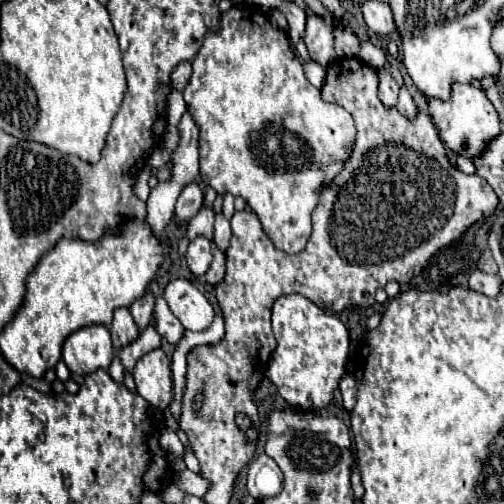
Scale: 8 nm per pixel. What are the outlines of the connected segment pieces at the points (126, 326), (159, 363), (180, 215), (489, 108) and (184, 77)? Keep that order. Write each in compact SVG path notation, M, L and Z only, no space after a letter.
M117 308L115 310L113 324L111 324L109 332L111 332L111 338L113 338L115 350L131 344L131 340L135 340L135 336L139 336L139 328L133 322L133 316L131 316L129 308Z
M161 348L141 356L133 370L137 392L157 410L165 410L173 400L171 360Z
M197 182L187 184L177 198L177 206L175 206L177 222L189 224L189 220L201 210L201 202L203 202L203 188Z
M453 82L451 98L447 102L443 102L439 98L425 98L425 100L429 106L429 114L433 118L433 124L439 130L441 140L455 154L461 154L465 158L475 158L475 156L479 156L479 152L483 152L483 148L487 146L487 140L491 140L491 136L497 136L501 132L501 122L499 122L499 116L497 116L493 104L487 100L483 90L479 90L471 84Z
M181 62L175 72L173 72L173 84L177 90L183 90L187 84L189 84L189 78L191 78L191 62Z

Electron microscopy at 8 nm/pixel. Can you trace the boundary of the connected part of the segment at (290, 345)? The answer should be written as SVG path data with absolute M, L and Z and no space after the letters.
M289 294L275 300L271 326L277 348L271 354L265 376L277 386L279 396L299 412L317 412L329 406L339 380L345 376L349 354L349 330L345 324L305 296Z

